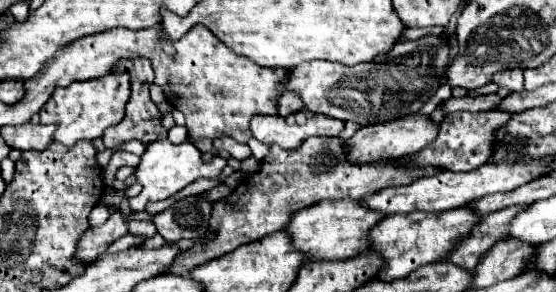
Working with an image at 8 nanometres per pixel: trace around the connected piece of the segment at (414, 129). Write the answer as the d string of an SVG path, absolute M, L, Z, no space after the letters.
M411 113L401 119L393 119L387 123L375 123L375 125L367 125L367 127L359 129L347 141L347 153L349 153L349 161L373 163L373 161L389 159L389 157L401 157L401 153L417 153L425 145L429 145L429 141L433 141L433 137L437 137L437 123L433 123L429 115Z

